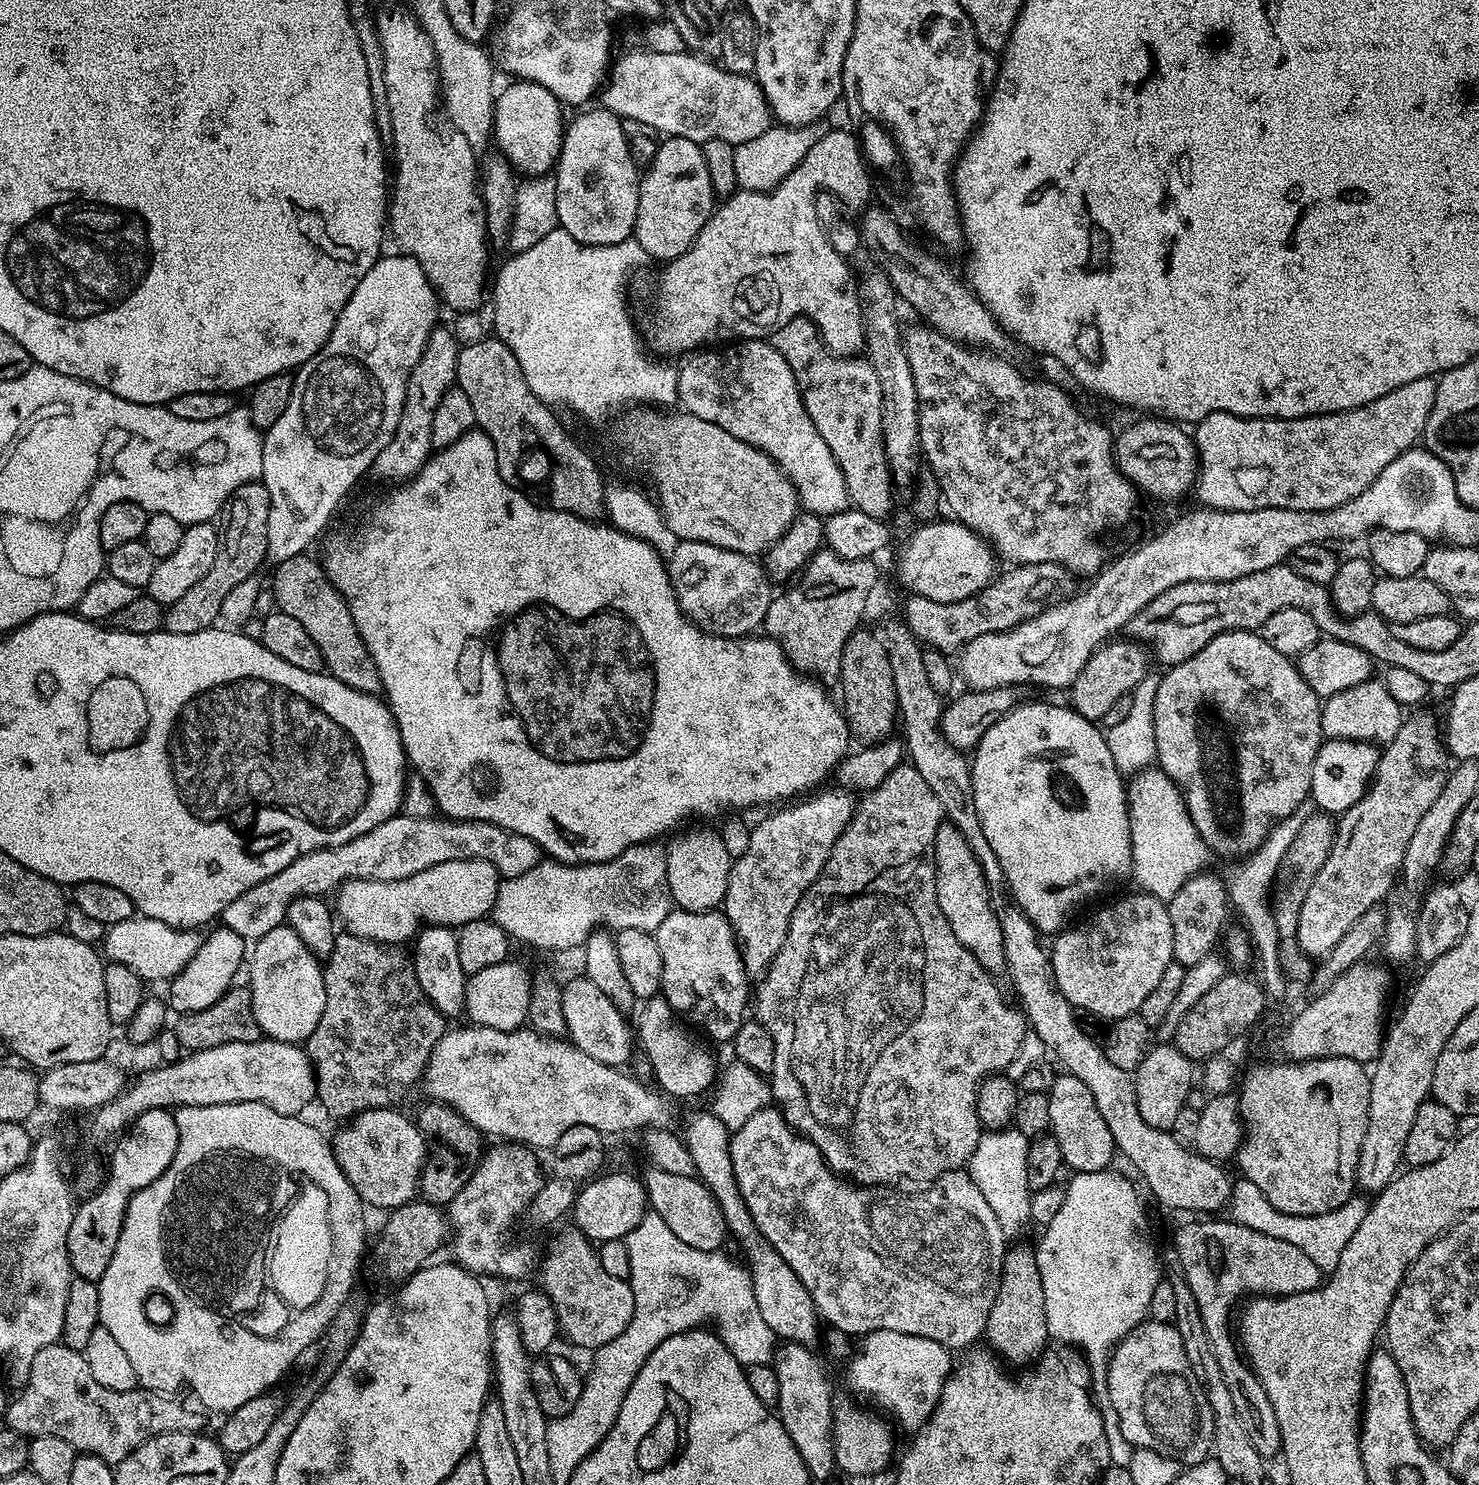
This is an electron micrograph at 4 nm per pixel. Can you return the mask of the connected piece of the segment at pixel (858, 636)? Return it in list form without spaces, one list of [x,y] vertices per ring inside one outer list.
[[[858,630],[850,634],[842,650],[842,666],[838,677],[838,689],[844,695],[842,711],[848,718],[851,735],[856,736],[865,745],[879,744],[889,739],[898,728],[898,707],[894,674],[890,670],[890,658],[883,639],[872,632]]]

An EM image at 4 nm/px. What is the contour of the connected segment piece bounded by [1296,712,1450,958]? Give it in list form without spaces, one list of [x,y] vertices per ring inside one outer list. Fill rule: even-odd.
[[[1420,712],[1417,716],[1409,715],[1398,734],[1394,734],[1389,744],[1383,745],[1376,775],[1368,791],[1339,817],[1335,825],[1336,841],[1332,843],[1322,870],[1306,889],[1306,898],[1298,914],[1296,940],[1310,958],[1327,956],[1362,914],[1376,905],[1383,905],[1389,899],[1398,884],[1402,858],[1406,858],[1406,846],[1410,846],[1410,838],[1414,835],[1422,814],[1426,814],[1426,810],[1430,810],[1434,803],[1434,798],[1442,794],[1442,786],[1450,771],[1448,760],[1450,761],[1450,753],[1442,739],[1441,725],[1437,717],[1435,720],[1428,712]]]

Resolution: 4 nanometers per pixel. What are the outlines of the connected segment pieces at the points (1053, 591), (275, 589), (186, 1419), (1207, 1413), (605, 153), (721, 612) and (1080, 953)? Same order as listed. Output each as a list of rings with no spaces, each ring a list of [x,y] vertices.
[[[1038,562],[1037,564],[1012,566],[1009,569],[1009,572],[1001,571],[992,583],[987,584],[978,594],[974,594],[970,598],[962,598],[958,602],[934,602],[930,598],[922,598],[915,594],[909,595],[907,597],[909,600],[904,604],[903,623],[907,624],[921,645],[937,652],[956,654],[970,642],[974,642],[974,638],[1010,630],[1030,618],[1042,614],[1047,608],[1052,608],[1055,604],[1061,604],[1062,601],[1071,599],[1078,592],[1077,577],[1067,572],[1061,564]]]
[[[304,553],[295,555],[294,558],[288,558],[280,565],[277,565],[273,571],[272,592],[276,595],[275,607],[281,612],[290,614],[290,618],[298,618],[306,626],[306,632],[322,650],[322,658],[327,675],[338,678],[346,686],[350,686],[359,692],[370,692],[373,694],[381,691],[380,675],[378,666],[374,666],[374,658],[366,650],[366,642],[362,640],[362,634],[358,634],[358,626],[354,624],[354,618],[350,614],[350,606],[345,602],[344,596],[330,582],[330,578],[323,568],[323,565],[316,559],[310,558],[311,555]]]
[[[57,1342],[38,1350],[34,1362],[28,1371],[28,1382],[19,1389],[20,1392],[8,1401],[8,1411],[3,1413],[2,1420],[7,1428],[26,1437],[57,1436],[62,1442],[70,1442],[77,1453],[97,1456],[107,1464],[121,1464],[135,1448],[145,1444],[151,1437],[162,1433],[200,1432],[207,1415],[201,1409],[184,1406],[180,1401],[164,1396],[154,1390],[137,1386],[129,1392],[108,1390],[94,1380],[84,1352],[76,1352],[70,1346]]]
[[[1148,1318],[1143,1324],[1138,1325],[1130,1334],[1126,1334],[1116,1343],[1116,1349],[1108,1358],[1108,1397],[1114,1406],[1114,1414],[1118,1414],[1118,1424],[1122,1428],[1123,1437],[1134,1449],[1145,1448],[1154,1450],[1163,1456],[1169,1456],[1171,1460],[1179,1460],[1181,1465],[1197,1464],[1209,1459],[1214,1452],[1214,1410],[1204,1393],[1204,1387],[1194,1378],[1194,1370],[1190,1370],[1190,1358],[1186,1358],[1186,1346],[1182,1346],[1182,1334],[1178,1334],[1175,1323],[1163,1324],[1157,1320]]]
[[[604,107],[591,108],[573,120],[571,117],[564,130],[564,141],[554,169],[557,182],[557,225],[569,231],[578,242],[590,246],[609,246],[633,235],[642,172],[630,154],[630,136],[624,133],[625,121]]]
[[[681,540],[666,563],[680,609],[705,632],[716,636],[747,636],[763,625],[774,584],[757,559],[710,543]]]
[[[1147,892],[1133,893],[1100,909],[1078,926],[1071,925],[1063,929],[1050,946],[1055,981],[1068,1004],[1073,1009],[1086,1010],[1110,1022],[1118,1017],[1135,1015],[1147,995],[1158,986],[1166,966],[1173,961],[1173,926],[1167,903]]]

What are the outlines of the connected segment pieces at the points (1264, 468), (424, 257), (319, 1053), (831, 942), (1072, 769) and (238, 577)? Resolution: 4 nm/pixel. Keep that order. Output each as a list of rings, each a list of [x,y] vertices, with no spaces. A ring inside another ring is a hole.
[[[1431,376],[1418,378],[1414,382],[1406,382],[1406,386],[1398,386],[1398,390],[1390,390],[1390,394],[1382,394],[1382,398],[1374,398],[1374,402],[1366,402],[1366,406],[1358,406],[1354,410],[1331,412],[1321,416],[1303,416],[1293,420],[1251,420],[1245,416],[1235,416],[1229,412],[1215,412],[1204,420],[1199,421],[1194,428],[1196,452],[1200,456],[1200,475],[1196,477],[1194,496],[1206,508],[1217,508],[1223,512],[1245,512],[1246,510],[1266,510],[1267,508],[1281,508],[1282,510],[1302,510],[1303,512],[1325,512],[1334,506],[1342,506],[1350,502],[1350,498],[1358,498],[1394,458],[1398,458],[1406,450],[1417,447],[1423,437],[1424,427],[1430,418],[1430,410],[1434,410],[1436,397],[1436,380]]]
[[[388,8],[385,10],[385,12],[375,13],[374,19],[376,21],[376,29],[378,30],[378,38],[382,42],[382,54],[386,58],[386,98],[390,98],[390,113],[391,117],[393,118],[393,132],[394,132],[394,142],[392,144],[392,148],[394,149],[394,153],[396,152],[396,168],[394,164],[394,187],[391,189],[390,192],[390,236],[392,239],[392,236],[394,239],[397,240],[398,243],[400,243],[399,251],[403,253],[405,256],[412,256],[415,258],[415,260],[418,262],[418,266],[422,266],[422,270],[426,274],[426,278],[430,283],[432,283],[432,287],[435,288],[437,297],[445,305],[448,304],[450,307],[453,308],[453,313],[459,314],[462,312],[468,312],[471,308],[478,308],[481,307],[482,301],[480,300],[484,296],[486,296],[486,286],[484,290],[484,283],[486,285],[489,283],[490,280],[490,272],[488,276],[488,248],[490,249],[490,241],[488,238],[488,227],[486,226],[486,214],[484,213],[484,203],[482,202],[482,198],[480,197],[480,185],[478,183],[478,156],[474,152],[474,150],[471,149],[470,143],[467,142],[466,138],[462,136],[462,134],[458,131],[456,131],[455,128],[452,126],[445,126],[446,128],[439,128],[438,125],[432,124],[431,116],[435,114],[436,108],[438,112],[438,105],[441,103],[442,97],[441,97],[441,84],[440,84],[440,76],[437,72],[437,65],[436,65],[436,56],[435,56],[435,50],[434,46],[431,44],[431,38],[427,36],[426,30],[423,28],[421,21],[417,19],[415,15],[411,12],[403,12],[400,8]]]
[[[344,930],[339,933],[334,942],[334,950],[326,957],[323,965],[324,985],[326,986],[326,1010],[322,1010],[322,1018],[318,1018],[318,1026],[314,1026],[314,1034],[306,1042],[306,1051],[312,1060],[312,1068],[316,1071],[316,1100],[332,1116],[337,1116],[340,1122],[347,1122],[360,1112],[371,1108],[391,1108],[399,1105],[399,1100],[407,1094],[408,1088],[421,1083],[424,1079],[424,1071],[428,1065],[430,1054],[436,1043],[444,1037],[446,1031],[446,1018],[426,998],[422,986],[418,986],[416,971],[412,965],[412,957],[403,947],[394,944],[379,944],[373,940],[367,940],[361,936],[354,936]]]
[[[905,762],[899,764],[890,774],[886,774],[886,782],[882,782],[874,790],[863,793],[855,805],[852,821],[842,830],[838,842],[834,842],[834,850],[830,850],[830,858],[826,866],[820,871],[820,876],[811,886],[802,894],[794,914],[790,918],[790,926],[786,934],[786,942],[778,950],[771,964],[768,965],[768,971],[764,973],[760,984],[754,988],[754,1008],[756,1004],[755,1019],[766,1028],[773,1039],[774,1044],[774,1062],[770,1073],[770,1087],[772,1090],[772,1100],[778,1105],[780,1113],[784,1116],[785,1122],[796,1129],[799,1135],[805,1136],[816,1148],[820,1150],[822,1158],[828,1164],[833,1172],[844,1178],[854,1178],[855,1183],[861,1186],[896,1186],[899,1180],[928,1180],[924,1182],[935,1182],[940,1179],[946,1172],[954,1172],[963,1169],[967,1165],[969,1158],[974,1154],[982,1135],[978,1110],[976,1109],[976,1092],[980,1089],[980,1083],[988,1076],[994,1076],[1003,1073],[1014,1062],[1014,1054],[1018,1054],[1018,1046],[1022,1046],[1022,1038],[1026,1031],[1026,1017],[1019,1007],[1011,1008],[1008,1005],[1006,997],[1000,993],[1000,988],[996,985],[996,980],[991,971],[978,962],[971,950],[962,946],[958,938],[954,938],[954,930],[950,930],[950,922],[942,914],[938,906],[938,894],[936,893],[936,863],[934,862],[934,838],[938,834],[940,825],[945,823],[946,817],[938,798],[934,798],[934,790],[926,786],[922,774],[913,768],[911,763]]]
[[[1022,702],[1006,713],[1001,720],[994,722],[994,726],[986,730],[986,734],[982,734],[979,744],[974,749],[974,755],[970,760],[974,806],[982,822],[982,834],[986,834],[986,842],[990,842],[990,850],[994,850],[1004,871],[1007,891],[1014,903],[1024,911],[1026,918],[1030,918],[1037,933],[1059,933],[1072,920],[1070,919],[1072,911],[1079,904],[1086,903],[1091,896],[1098,895],[1103,888],[1110,887],[1115,880],[1120,880],[1123,876],[1127,877],[1132,871],[1132,843],[1128,821],[1126,780],[1120,775],[1118,766],[1114,766],[1114,758],[1110,758],[1110,746],[1105,733],[1093,721],[1082,718],[1082,714],[1078,714],[1071,706],[1064,705],[1063,708],[1060,704],[1024,704]]]
[[[262,482],[243,484],[234,490],[224,506],[224,528],[219,533],[217,557],[214,564],[184,596],[167,607],[164,617],[165,631],[174,634],[196,634],[213,627],[221,617],[224,597],[237,584],[257,575],[266,564],[266,522],[270,522],[270,490]]]

